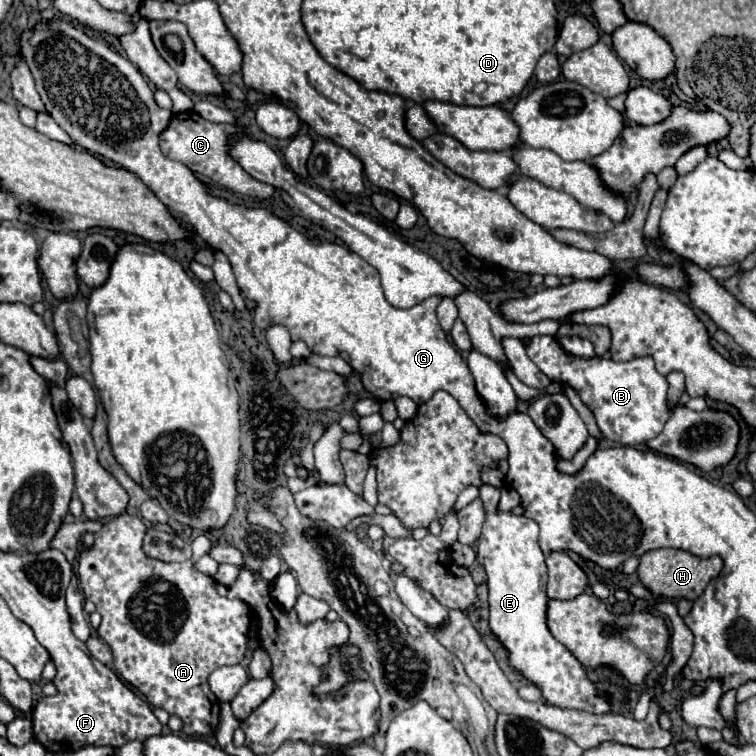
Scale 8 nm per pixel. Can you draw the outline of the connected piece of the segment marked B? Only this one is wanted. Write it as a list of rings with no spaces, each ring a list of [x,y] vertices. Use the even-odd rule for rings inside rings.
[[[553,336],[529,338],[527,356],[549,380],[567,384],[581,396],[607,440],[623,446],[641,446],[645,440],[657,436],[663,430],[665,420],[669,420],[667,380],[655,370],[655,362],[649,356],[631,362],[613,362],[603,356],[577,358],[567,354]]]

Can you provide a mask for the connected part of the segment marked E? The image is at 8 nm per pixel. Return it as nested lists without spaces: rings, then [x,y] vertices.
[[[483,484],[481,500],[487,518],[477,544],[477,560],[487,572],[491,634],[507,650],[509,664],[541,690],[547,704],[569,710],[585,710],[599,716],[607,714],[611,710],[609,700],[597,692],[583,664],[561,642],[557,642],[547,628],[547,566],[537,544],[537,524],[511,512],[499,514],[499,488],[495,486]]]

